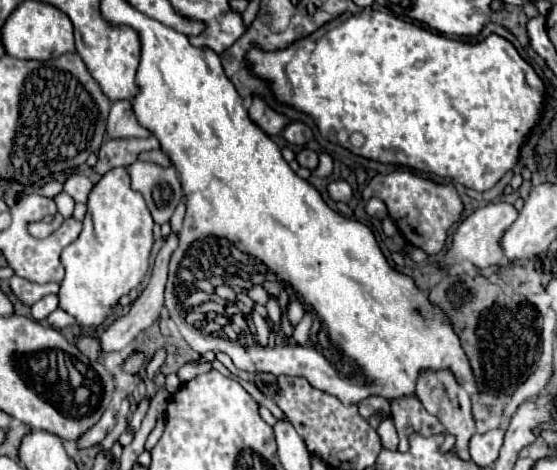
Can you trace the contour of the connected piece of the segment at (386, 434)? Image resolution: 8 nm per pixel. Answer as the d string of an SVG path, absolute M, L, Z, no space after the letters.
M388 408L386 410L386 418L380 422L378 426L378 436L380 436L380 442L382 442L382 448L386 450L396 450L398 448L398 432L396 432L396 426L394 426L394 420L392 420L392 414Z

